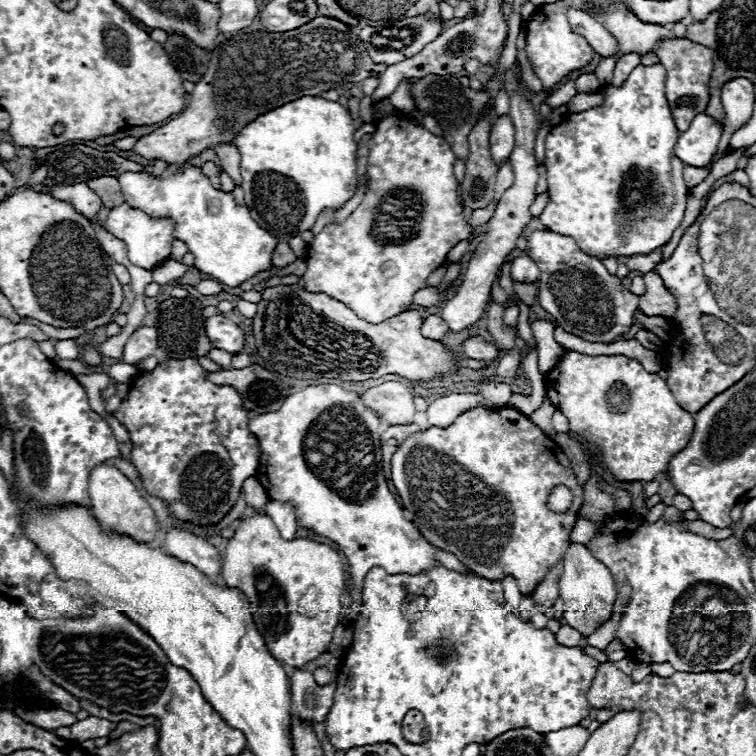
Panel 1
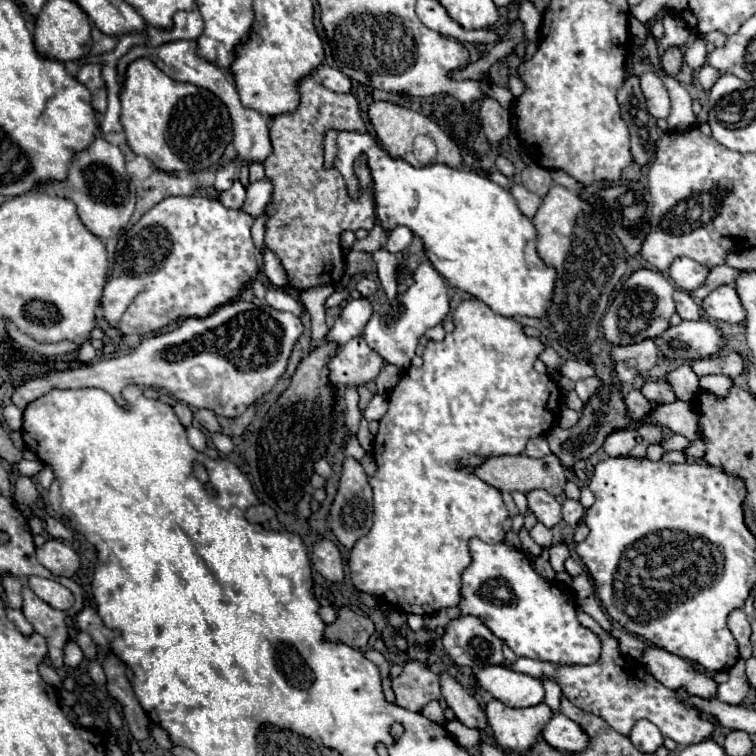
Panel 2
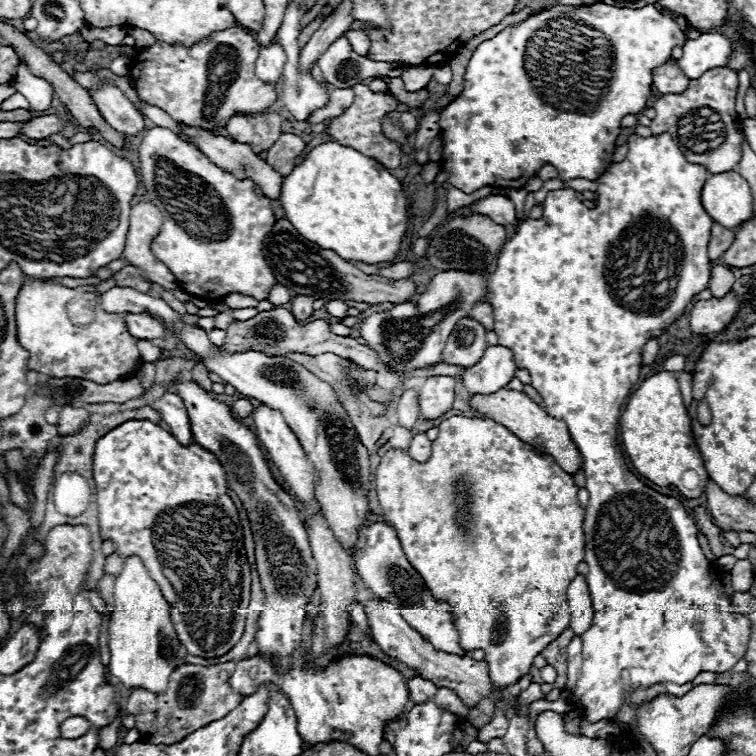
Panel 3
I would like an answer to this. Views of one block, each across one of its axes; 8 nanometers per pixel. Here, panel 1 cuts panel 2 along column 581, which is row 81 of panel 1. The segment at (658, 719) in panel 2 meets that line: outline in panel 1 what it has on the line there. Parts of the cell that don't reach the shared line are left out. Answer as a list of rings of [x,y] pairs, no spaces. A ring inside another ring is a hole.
[[[672,40],[672,42],[664,42],[654,52],[658,54],[660,64],[664,64],[666,68],[666,100],[670,104],[676,128],[684,132],[690,126],[692,118],[698,112],[706,110],[710,98],[708,80],[712,72],[712,50],[688,40]],[[626,54],[626,56],[622,56],[616,62],[616,68],[614,68],[614,74],[612,74],[612,84],[620,86],[628,78],[628,74],[636,68],[636,64],[640,64],[640,54]]]

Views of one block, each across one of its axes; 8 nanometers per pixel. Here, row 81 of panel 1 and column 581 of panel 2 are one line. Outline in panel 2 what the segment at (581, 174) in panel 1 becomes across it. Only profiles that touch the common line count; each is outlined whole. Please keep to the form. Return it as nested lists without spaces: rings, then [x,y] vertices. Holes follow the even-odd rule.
[[[470,538],[470,566],[462,572],[460,614],[478,616],[516,656],[552,662],[560,666],[592,664],[600,656],[600,640],[576,620],[572,592],[554,582],[542,580],[522,550],[500,544],[486,544]]]

